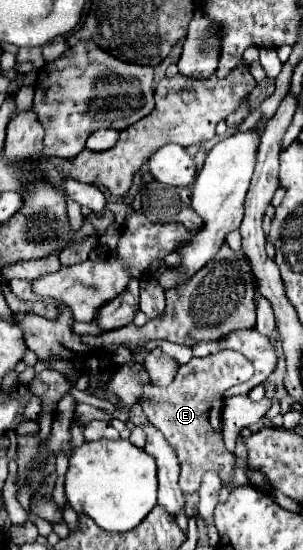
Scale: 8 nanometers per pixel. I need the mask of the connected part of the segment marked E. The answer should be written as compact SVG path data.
M222 350L206 358L192 358L174 376L168 388L158 388L152 382L140 382L140 406L148 418L174 448L180 460L180 490L194 494L200 490L202 476L208 470L220 474L222 484L232 482L234 454L226 450L222 438L222 408L224 392L254 374L252 364L234 350Z

